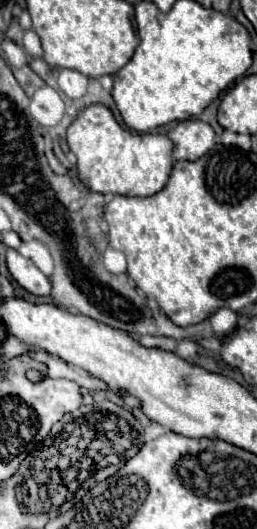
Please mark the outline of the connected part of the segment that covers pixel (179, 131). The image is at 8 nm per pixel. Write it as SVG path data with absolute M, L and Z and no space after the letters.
M187 119L177 123L177 127L169 133L169 139L173 141L173 157L193 161L205 155L215 145L215 131L211 125L199 121L199 119Z

